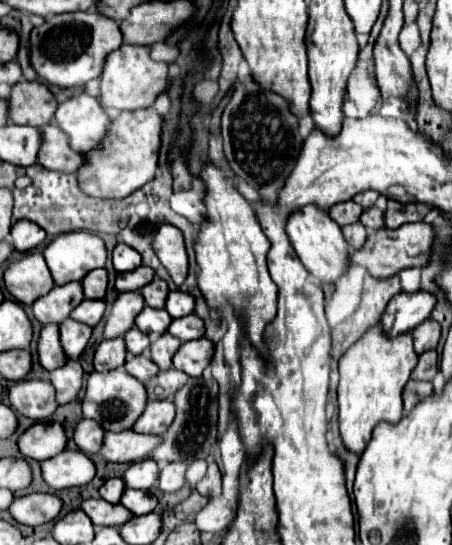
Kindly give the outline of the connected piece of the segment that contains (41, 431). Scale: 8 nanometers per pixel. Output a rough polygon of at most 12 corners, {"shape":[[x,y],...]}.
{"shape":[[40,421],[18,437],[24,457],[44,461],[66,447],[60,423]]}

